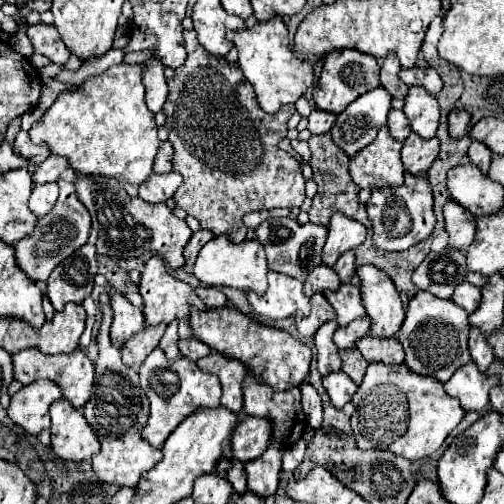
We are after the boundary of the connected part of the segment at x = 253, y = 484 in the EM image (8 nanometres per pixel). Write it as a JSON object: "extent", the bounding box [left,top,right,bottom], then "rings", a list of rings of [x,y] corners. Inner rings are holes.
{"extent":[244,446,282,496],"rings":[[[268,446],[262,456],[244,464],[248,476],[248,490],[256,492],[258,496],[270,496],[276,492],[280,480],[282,454],[282,446]]]}

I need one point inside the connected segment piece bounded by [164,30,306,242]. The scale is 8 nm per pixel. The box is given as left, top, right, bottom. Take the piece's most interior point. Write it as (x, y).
(225, 146)

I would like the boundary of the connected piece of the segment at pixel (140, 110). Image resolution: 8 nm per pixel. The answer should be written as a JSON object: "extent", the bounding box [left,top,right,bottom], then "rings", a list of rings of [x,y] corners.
{"extent":[30,64,160,196],"rings":[[[118,64],[110,66],[106,72],[98,76],[86,78],[82,84],[74,86],[74,90],[60,92],[54,104],[46,110],[46,114],[30,128],[32,142],[40,144],[46,142],[52,154],[62,154],[70,160],[70,168],[80,174],[94,174],[94,176],[112,176],[126,188],[128,194],[136,196],[140,182],[152,174],[152,162],[156,150],[160,146],[156,134],[154,112],[146,106],[146,86],[142,82],[142,72],[146,64]]]}

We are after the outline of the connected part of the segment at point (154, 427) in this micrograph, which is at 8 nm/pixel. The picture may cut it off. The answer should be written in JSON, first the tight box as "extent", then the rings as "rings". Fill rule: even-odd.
{"extent":[138,348,222,448],"rings":[[[156,348],[142,362],[138,374],[140,374],[140,386],[148,394],[148,400],[150,400],[150,418],[142,430],[144,440],[150,442],[150,446],[160,448],[164,444],[164,440],[170,436],[170,432],[198,406],[216,408],[220,404],[222,388],[220,388],[218,378],[208,372],[202,372],[196,366],[196,362],[188,360],[186,356],[168,360],[164,350]]]}

